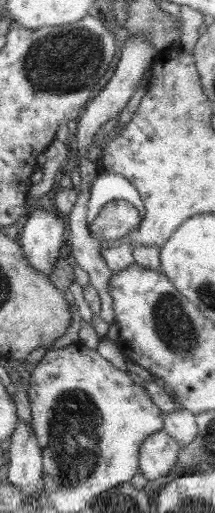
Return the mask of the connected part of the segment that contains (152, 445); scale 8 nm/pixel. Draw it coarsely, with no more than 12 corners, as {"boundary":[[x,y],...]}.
{"boundary":[[161,430],[143,442],[140,471],[150,481],[174,469],[182,447]]}

